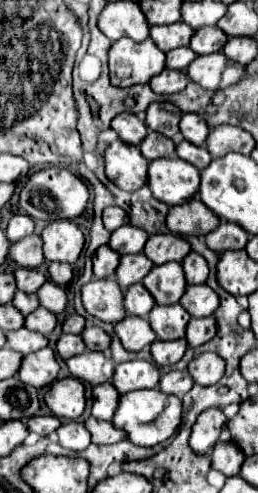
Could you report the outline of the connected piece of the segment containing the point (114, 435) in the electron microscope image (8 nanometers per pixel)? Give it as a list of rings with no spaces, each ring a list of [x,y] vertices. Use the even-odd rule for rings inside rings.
[[[90,416],[84,424],[90,430],[94,444],[116,444],[126,440],[126,432],[122,432],[122,428],[116,428],[112,422],[96,420],[94,416]]]

